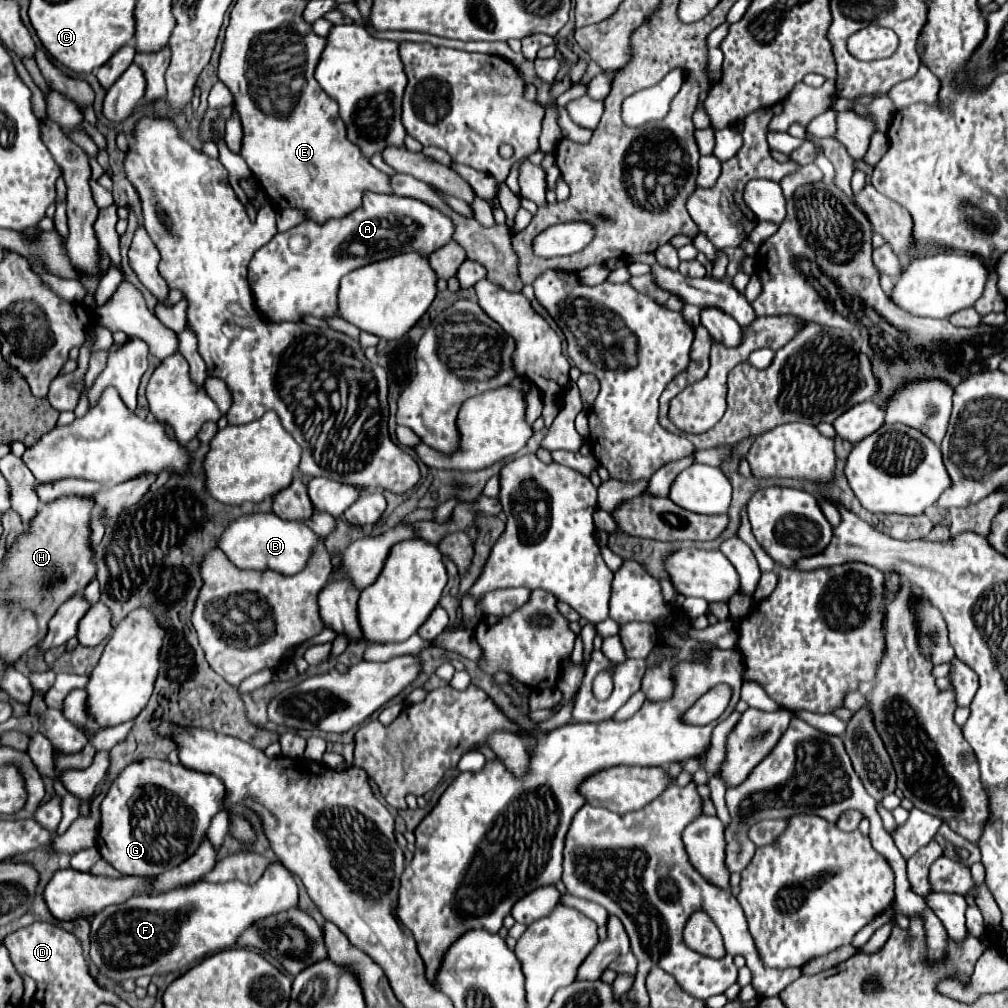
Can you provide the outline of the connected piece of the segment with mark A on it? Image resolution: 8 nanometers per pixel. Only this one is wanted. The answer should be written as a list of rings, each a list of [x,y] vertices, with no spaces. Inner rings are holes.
[[[367,191],[361,207],[343,219],[331,219],[323,225],[303,221],[291,231],[277,233],[253,255],[249,263],[249,285],[255,307],[263,319],[269,319],[271,323],[299,323],[305,315],[321,319],[341,317],[337,307],[337,283],[343,275],[407,251],[429,255],[447,245],[453,231],[455,227],[451,219],[421,201]],[[293,235],[309,239],[309,245],[301,253],[289,249],[289,237]]]

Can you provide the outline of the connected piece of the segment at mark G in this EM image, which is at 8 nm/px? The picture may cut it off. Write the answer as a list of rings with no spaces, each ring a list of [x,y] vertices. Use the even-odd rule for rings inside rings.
[[[167,759],[131,763],[101,801],[99,853],[123,875],[157,877],[189,859],[209,829],[209,821],[225,809],[225,785],[219,777],[173,765]]]

